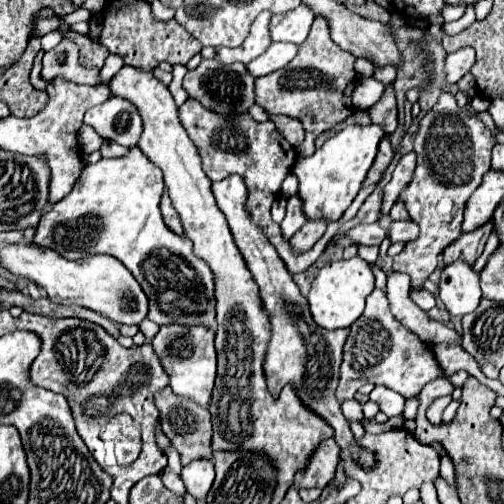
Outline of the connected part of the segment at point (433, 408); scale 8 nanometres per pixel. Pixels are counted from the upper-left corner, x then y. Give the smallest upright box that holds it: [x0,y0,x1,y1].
[426,395,452,423]

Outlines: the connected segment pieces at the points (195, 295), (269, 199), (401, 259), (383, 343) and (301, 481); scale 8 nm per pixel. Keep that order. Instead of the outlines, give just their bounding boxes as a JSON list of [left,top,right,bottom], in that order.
[[34,147,216,329],[178,99,375,273],[394,91,496,287],[336,289,440,399],[294,439,340,489]]

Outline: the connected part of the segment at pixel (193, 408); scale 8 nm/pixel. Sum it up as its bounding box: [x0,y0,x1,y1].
[156,387,212,465]

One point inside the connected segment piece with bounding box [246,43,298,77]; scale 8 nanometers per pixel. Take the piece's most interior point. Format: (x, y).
(279, 54)

